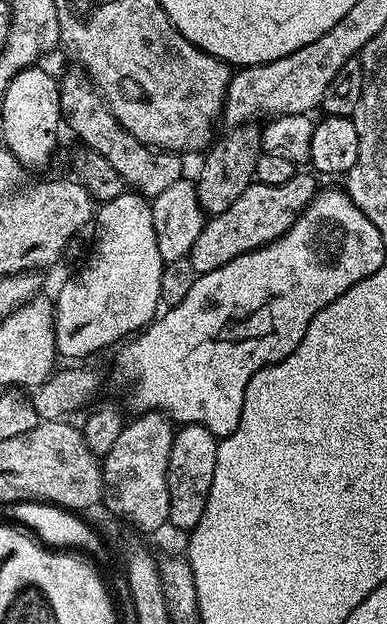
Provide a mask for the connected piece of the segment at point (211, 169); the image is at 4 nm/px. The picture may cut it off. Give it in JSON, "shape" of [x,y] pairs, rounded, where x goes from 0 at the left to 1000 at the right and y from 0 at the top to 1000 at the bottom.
{"shape":[[[659,196],[599,204],[579,215],[568,231],[556,228],[543,232],[540,242],[522,252],[525,271],[514,276],[514,288],[501,290],[514,329],[537,348],[592,337],[592,330],[612,324],[612,311],[630,308],[654,293],[664,253],[672,247],[674,205]]]}

